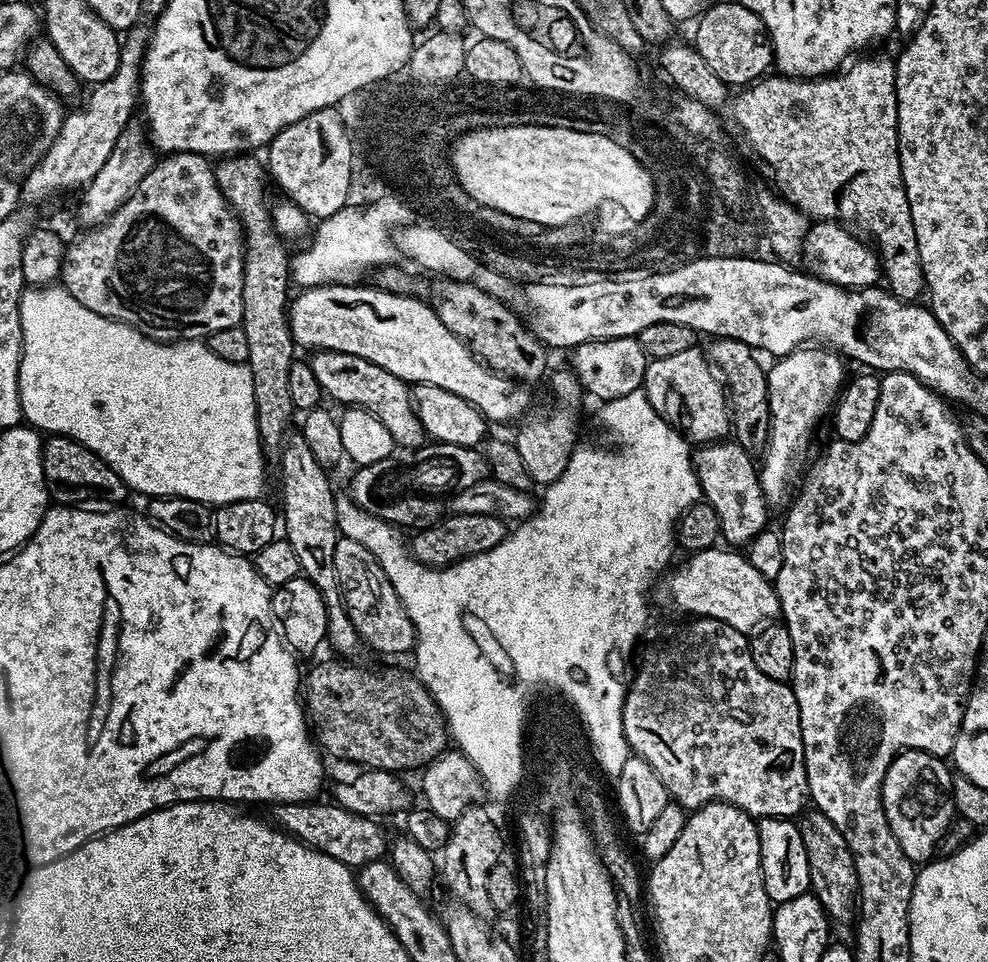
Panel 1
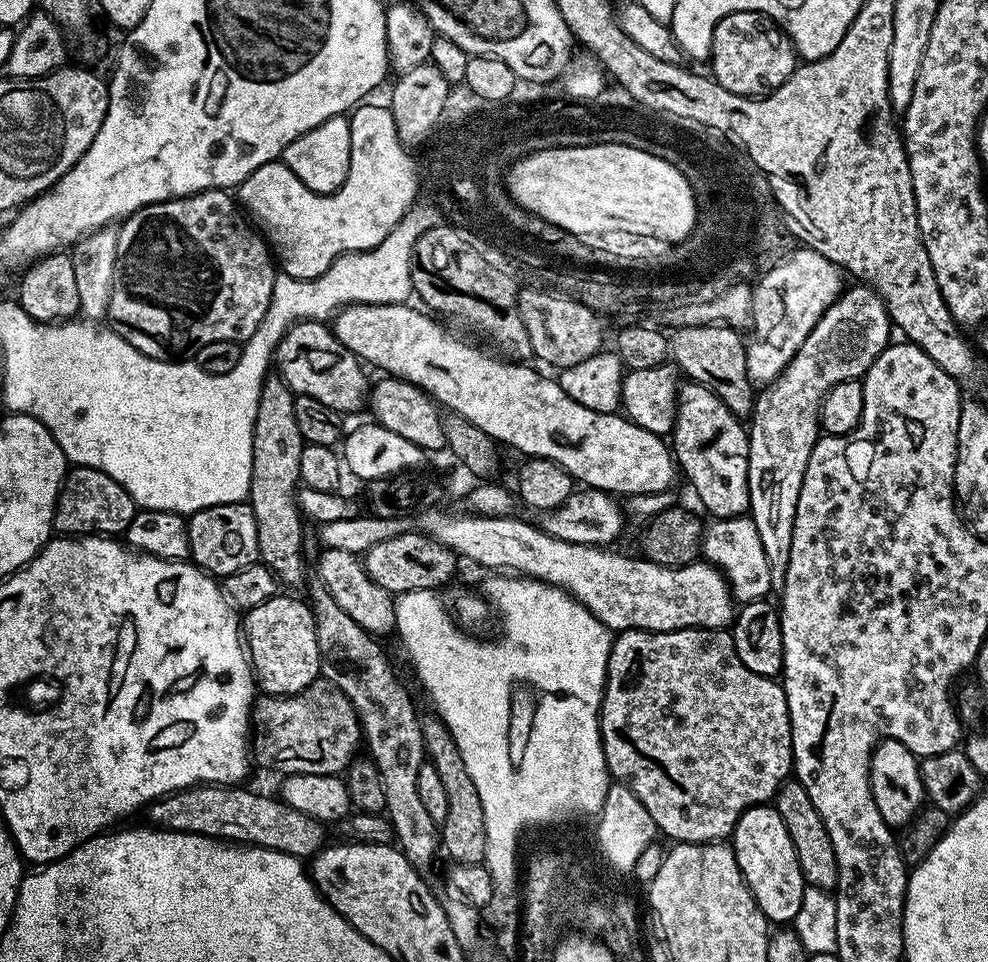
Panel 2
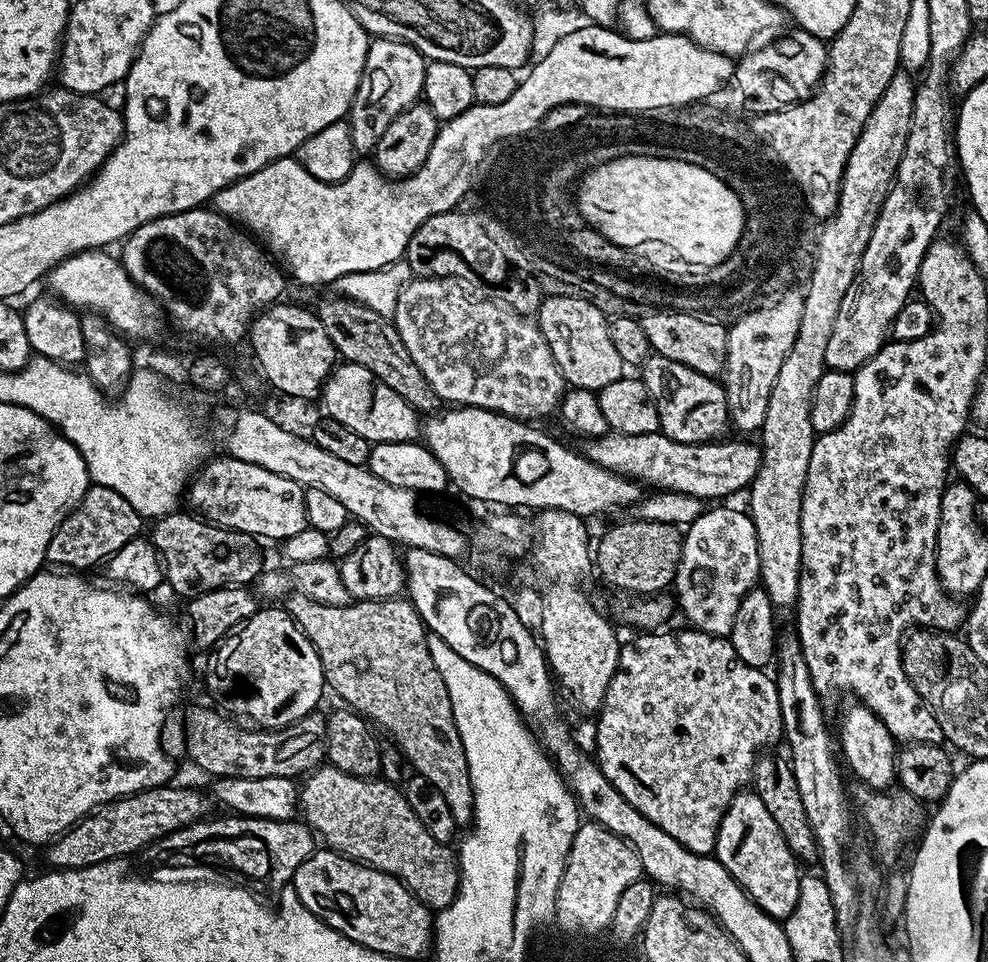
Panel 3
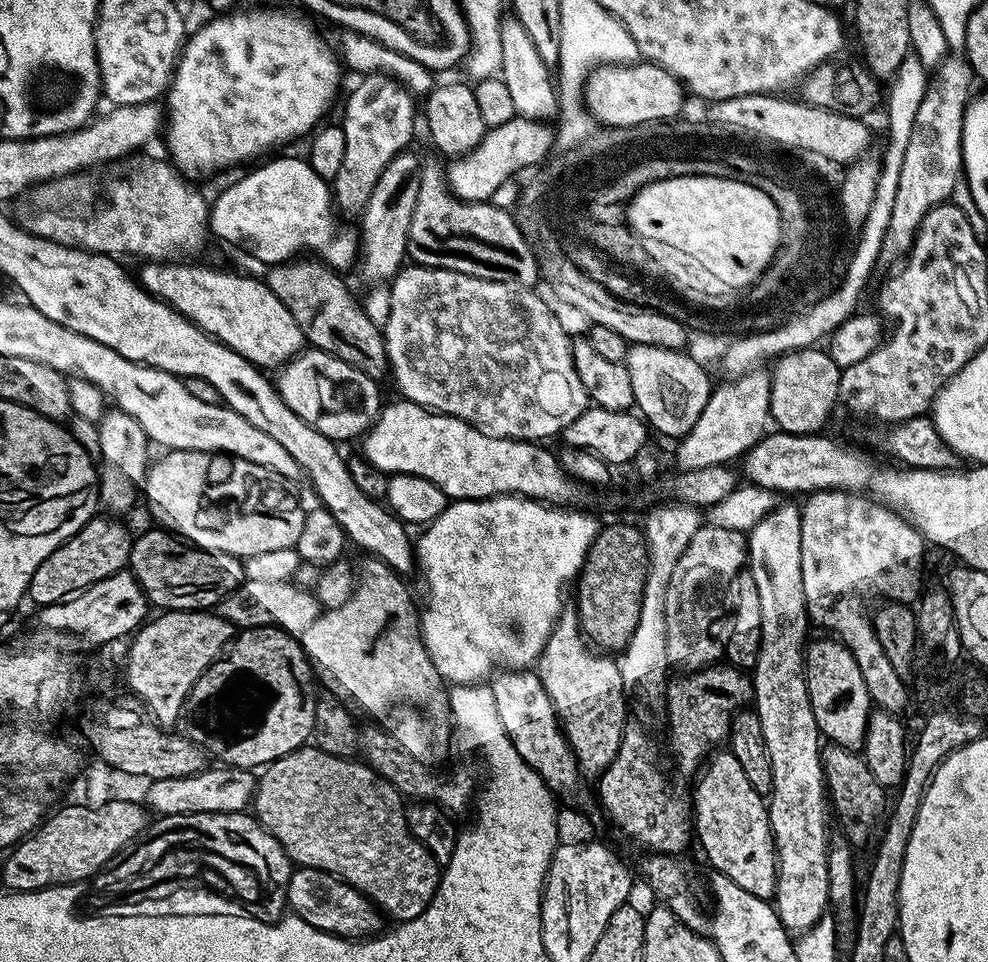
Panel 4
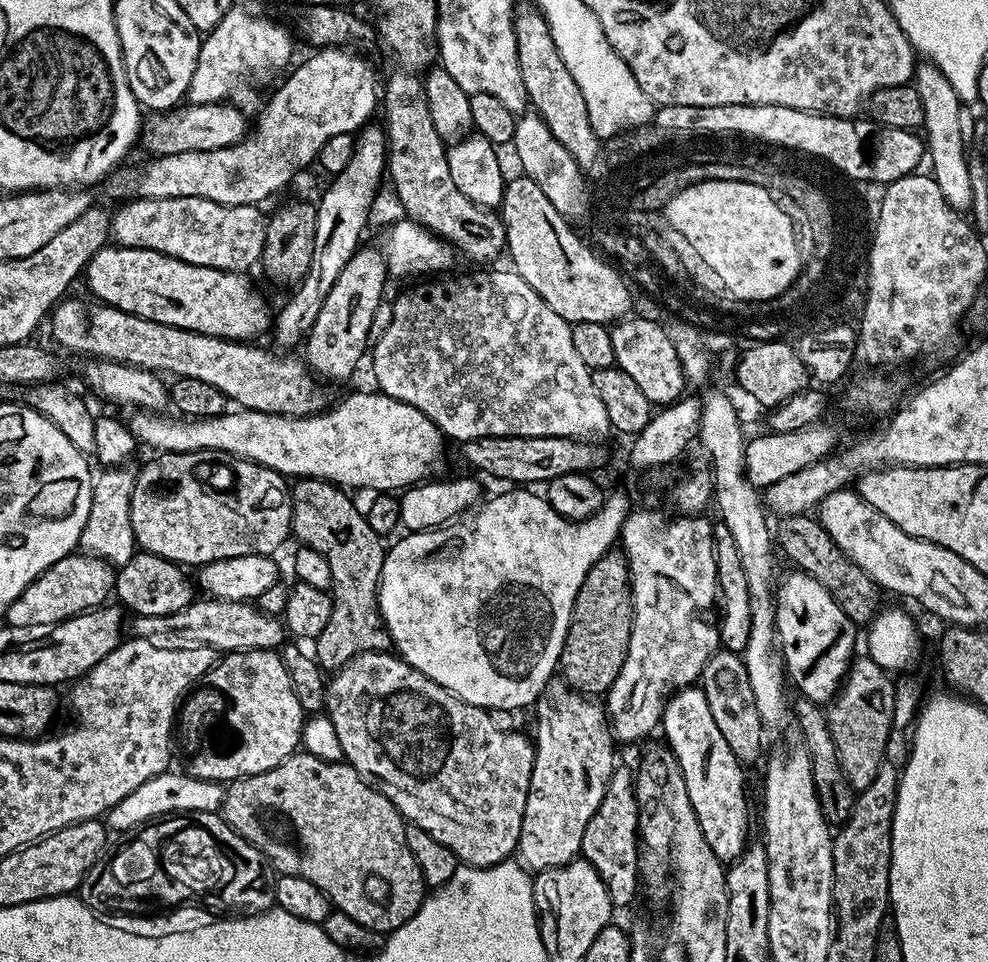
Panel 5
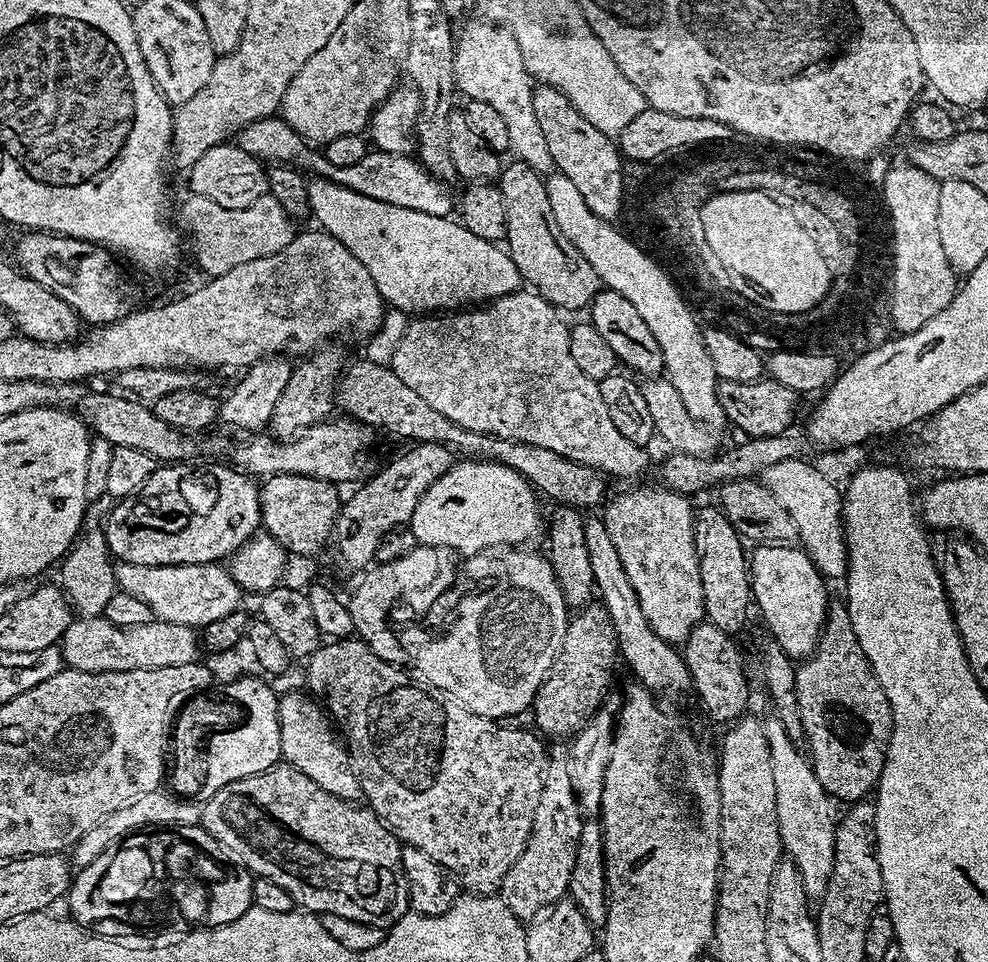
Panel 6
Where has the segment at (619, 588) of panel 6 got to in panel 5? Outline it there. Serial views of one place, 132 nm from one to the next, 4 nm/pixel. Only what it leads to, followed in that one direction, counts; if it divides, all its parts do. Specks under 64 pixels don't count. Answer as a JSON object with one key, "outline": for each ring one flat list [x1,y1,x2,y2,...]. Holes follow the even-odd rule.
{"outline":[[689,686,669,695,662,717,663,732,667,747,678,758,678,766,682,766,686,794,690,794,690,806,694,806,694,814,698,814,698,826,702,826,707,845,719,860,731,863,744,852,750,840,745,769,738,758,734,758,726,738,722,738,722,730,718,730,710,714,710,702,706,702,703,688]]}

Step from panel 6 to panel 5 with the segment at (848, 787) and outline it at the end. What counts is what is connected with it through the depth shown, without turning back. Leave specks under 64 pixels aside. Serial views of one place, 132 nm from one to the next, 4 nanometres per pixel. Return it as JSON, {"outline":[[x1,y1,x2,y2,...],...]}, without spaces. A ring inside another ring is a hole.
{"outline":[[857,655,839,692,826,708,828,729,834,738,844,780,856,794,864,792,866,786,874,782,874,774,878,774,878,766,884,761,886,742,894,731,892,719,896,701,896,684,888,676,891,675,885,669,879,668,871,656]]}

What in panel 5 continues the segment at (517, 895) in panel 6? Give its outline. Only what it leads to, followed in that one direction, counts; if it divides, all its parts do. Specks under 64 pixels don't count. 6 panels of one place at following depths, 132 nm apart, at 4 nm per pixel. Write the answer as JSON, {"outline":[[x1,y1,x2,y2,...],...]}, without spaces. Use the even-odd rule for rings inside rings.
{"outline":[[553,678,540,692,536,700,536,736,534,747,536,757,530,778,530,790,526,798,526,814,522,814,522,834,518,849,519,863,529,873,545,872,563,864,569,864,581,855,582,834,586,834,586,826,590,818,598,810,602,798,608,789,608,779,612,777,618,761,612,753,614,737,610,727,608,714,603,703,595,704,591,695,576,691,563,679]]}

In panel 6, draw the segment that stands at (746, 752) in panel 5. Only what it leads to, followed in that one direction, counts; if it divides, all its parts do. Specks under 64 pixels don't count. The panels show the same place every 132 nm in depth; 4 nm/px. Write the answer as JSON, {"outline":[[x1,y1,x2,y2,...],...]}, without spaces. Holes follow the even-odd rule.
{"outline":[[701,622,682,642,682,655,692,675,692,688,700,695,701,706,723,726,731,725,749,711,748,676,740,661,740,648,732,640,735,639,718,630,718,626]]}

